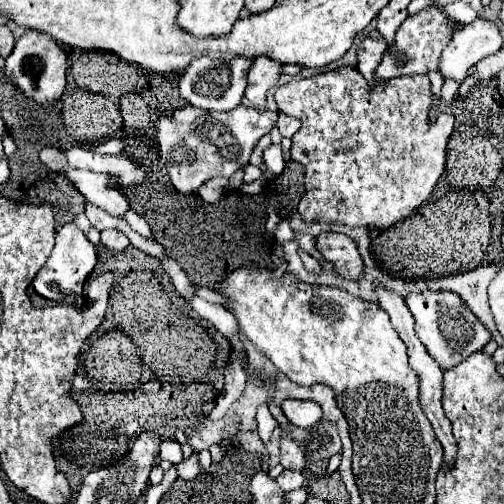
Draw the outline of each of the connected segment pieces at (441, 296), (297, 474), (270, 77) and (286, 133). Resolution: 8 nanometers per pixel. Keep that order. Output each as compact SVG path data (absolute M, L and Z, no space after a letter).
M423 291L419 295L411 295L407 301L409 311L415 317L415 331L423 345L427 347L429 355L439 363L441 369L451 369L465 361L475 351L481 351L485 343L491 339L489 331L469 315L469 309L457 299L453 293L431 293Z
M295 469L295 471L285 471L285 473L281 473L279 477L277 477L277 483L279 483L279 487L283 489L283 491L293 491L293 489L299 489L299 487L303 487L305 483L307 483L307 479L305 479L305 473L303 473L303 469Z
M265 55L265 59L257 59L253 63L253 69L249 69L247 74L247 87L244 96L255 109L265 107L265 99L269 89L273 89L281 77L283 63L271 59Z
M279 113L279 119L277 119L277 127L281 131L283 137L293 137L297 131L299 131L299 125L301 121L297 117L291 117L291 115L283 115Z

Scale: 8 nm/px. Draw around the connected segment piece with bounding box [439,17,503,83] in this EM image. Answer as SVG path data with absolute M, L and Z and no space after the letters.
M479 17L475 23L457 31L441 53L439 73L447 81L463 83L469 77L469 67L501 49L501 33L493 21Z

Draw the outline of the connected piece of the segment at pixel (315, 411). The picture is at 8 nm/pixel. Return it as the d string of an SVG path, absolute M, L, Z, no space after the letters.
M283 401L281 409L283 409L287 421L301 429L315 425L323 415L321 407L315 401Z

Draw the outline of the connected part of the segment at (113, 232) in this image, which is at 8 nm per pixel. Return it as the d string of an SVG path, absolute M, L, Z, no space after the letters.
M107 229L107 231L101 231L101 245L123 251L129 245L129 239L125 233L121 233L117 229Z

